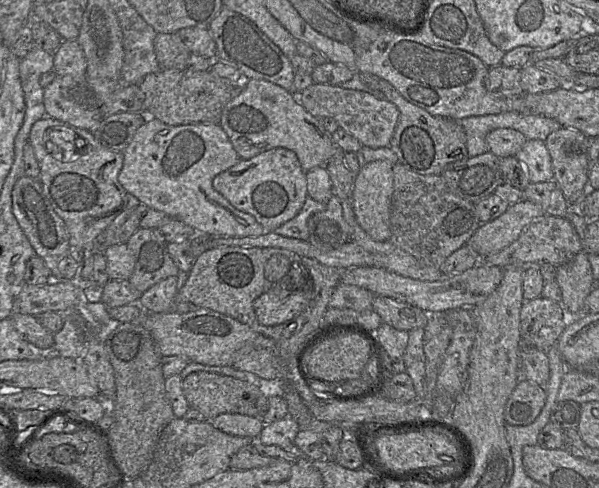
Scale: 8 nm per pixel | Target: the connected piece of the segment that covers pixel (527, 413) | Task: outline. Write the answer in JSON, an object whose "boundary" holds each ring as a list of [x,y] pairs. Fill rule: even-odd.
{"boundary":[[[522,377],[507,400],[505,422],[517,426],[531,424],[540,414],[546,398],[544,388]]]}

